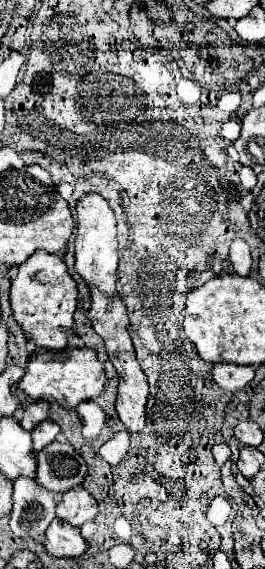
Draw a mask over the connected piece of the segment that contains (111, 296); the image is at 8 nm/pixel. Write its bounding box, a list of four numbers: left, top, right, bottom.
[76,195,148,431]

